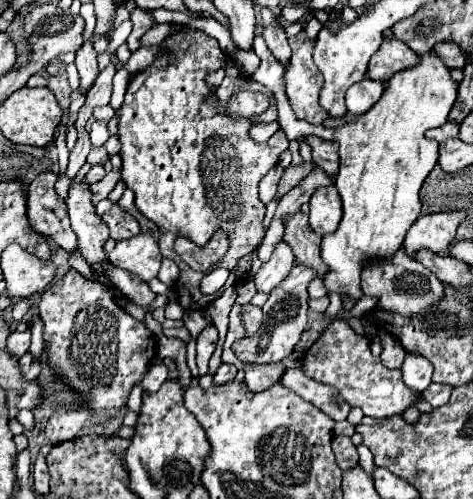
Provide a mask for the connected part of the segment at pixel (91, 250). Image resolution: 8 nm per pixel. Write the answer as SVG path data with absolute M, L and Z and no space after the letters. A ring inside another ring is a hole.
M77 183L69 189L67 197L67 209L71 219L71 229L75 231L79 239L79 251L89 263L95 279L105 287L105 291L111 291L115 295L115 301L119 301L119 307L125 307L129 299L125 295L119 295L117 287L107 279L107 273L103 271L103 263L107 263L105 253L105 241L109 239L109 229L103 225L103 221L95 215L95 207L91 203L91 191L87 189L87 183Z

